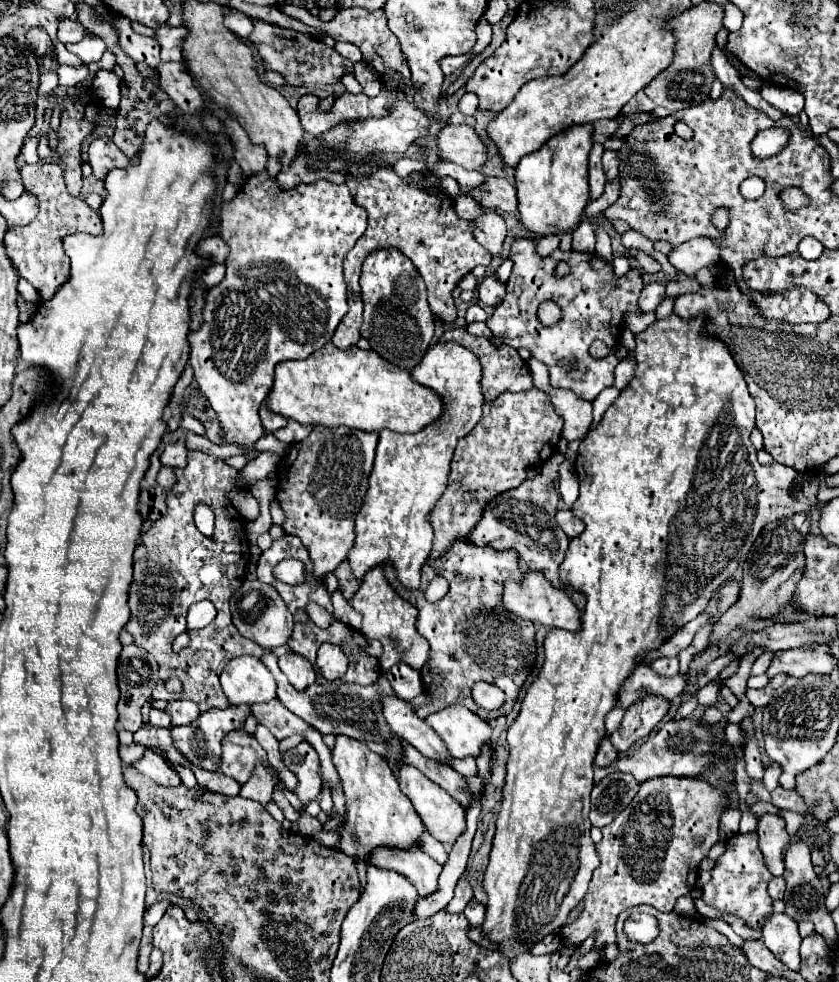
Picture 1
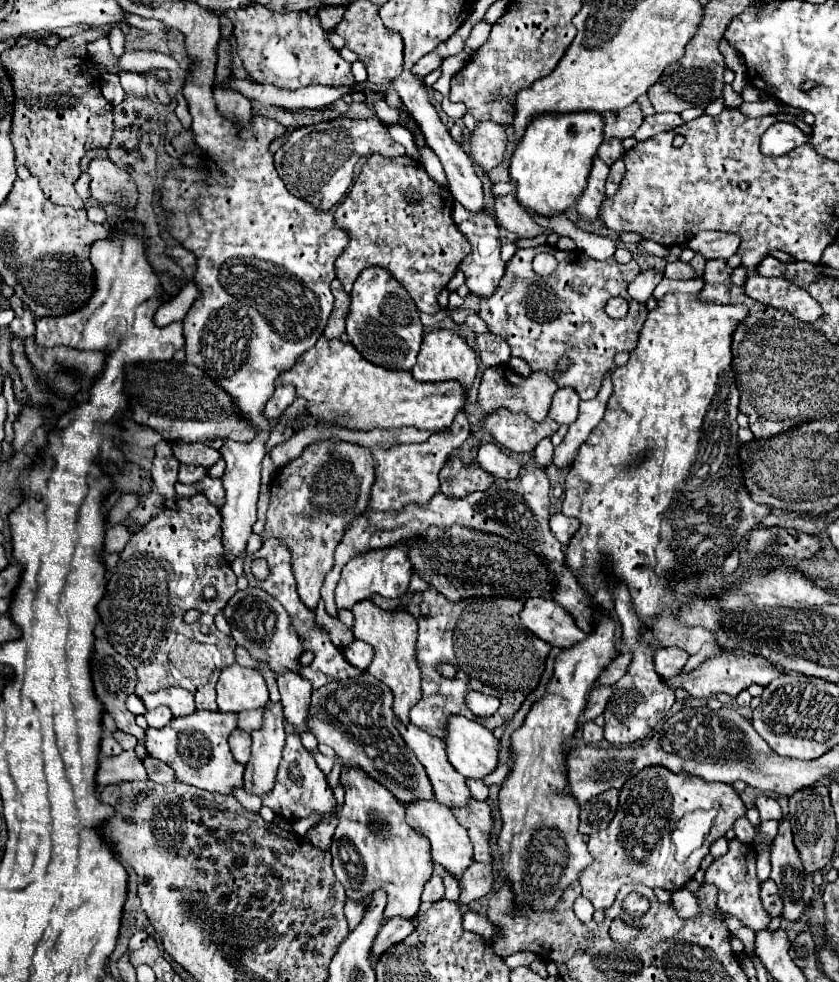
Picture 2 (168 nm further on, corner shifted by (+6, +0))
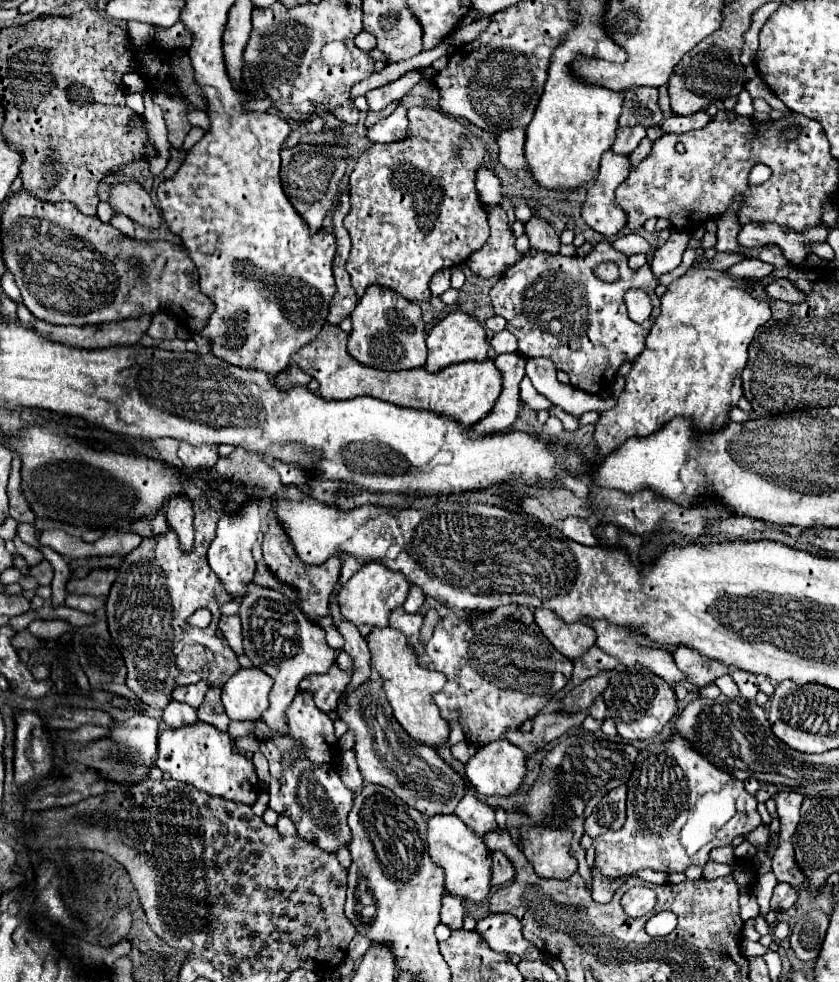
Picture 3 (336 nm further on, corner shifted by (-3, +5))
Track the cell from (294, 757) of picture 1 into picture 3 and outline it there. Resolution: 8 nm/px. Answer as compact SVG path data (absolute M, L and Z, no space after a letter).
M275 738L261 742L261 754L269 760L271 766L271 784L269 784L269 808L277 814L289 816L297 828L297 836L315 844L323 852L335 854L341 846L351 842L351 832L347 826L347 814L353 806L353 790L349 790L343 780L339 778L333 766L315 768L307 764L307 760L297 760L291 768L281 770L281 756L283 750L293 746L291 738Z

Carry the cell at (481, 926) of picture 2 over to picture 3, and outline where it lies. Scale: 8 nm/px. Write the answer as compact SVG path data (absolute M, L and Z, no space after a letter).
M489 914L477 922L477 932L495 952L515 954L523 960L543 960L541 950L535 948L529 940L523 940L521 924L511 914Z

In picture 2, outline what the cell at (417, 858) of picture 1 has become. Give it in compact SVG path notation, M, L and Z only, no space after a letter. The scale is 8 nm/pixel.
M432 875L422 891L422 901L438 901L444 897L444 885L438 875Z

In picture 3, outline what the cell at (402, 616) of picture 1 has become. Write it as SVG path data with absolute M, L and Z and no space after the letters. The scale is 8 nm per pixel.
M383 628L373 630L367 638L369 650L371 650L371 668L379 674L383 680L383 692L393 708L395 720L401 724L401 728L419 744L427 744L431 748L437 748L449 740L449 724L441 718L439 708L435 706L431 694L445 684L445 676L441 672L431 672L419 666L415 650L409 646L407 636L399 630Z

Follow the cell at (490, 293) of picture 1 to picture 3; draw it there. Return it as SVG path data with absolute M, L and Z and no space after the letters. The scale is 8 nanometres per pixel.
M501 206L489 208L489 226L491 226L491 236L487 238L483 248L471 254L467 260L473 274L481 278L493 278L505 272L513 264L517 264L523 256L515 248L515 234L509 228L507 214Z

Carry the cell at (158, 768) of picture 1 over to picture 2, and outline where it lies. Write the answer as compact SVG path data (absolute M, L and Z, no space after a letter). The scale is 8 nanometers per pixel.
M124 751L116 757L100 757L96 783L98 787L106 787L110 783L120 781L148 781L148 773L144 769L142 759L138 759L136 751Z

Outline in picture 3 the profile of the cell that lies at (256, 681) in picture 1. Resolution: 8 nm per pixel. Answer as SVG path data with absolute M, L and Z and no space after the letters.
M239 668L223 686L223 706L231 720L259 720L269 708L271 676L259 668Z

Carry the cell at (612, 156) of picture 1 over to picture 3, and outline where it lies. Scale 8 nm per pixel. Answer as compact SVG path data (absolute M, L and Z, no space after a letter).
M627 126L627 128L617 128L617 138L613 144L615 154L625 154L629 156L639 142L645 138L645 128L643 126Z

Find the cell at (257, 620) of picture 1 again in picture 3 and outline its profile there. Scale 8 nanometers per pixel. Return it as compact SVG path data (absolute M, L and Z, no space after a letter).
M251 586L249 594L243 598L243 604L239 606L239 618L243 624L245 656L253 662L255 668L263 670L275 680L269 694L271 706L263 712L263 722L267 722L269 728L275 728L281 734L285 734L287 724L283 716L297 694L299 680L303 680L303 676L309 676L309 674L327 672L327 668L331 668L331 664L335 664L337 660L337 650L333 650L325 642L323 628L319 628L317 624L311 624L291 598L271 588Z

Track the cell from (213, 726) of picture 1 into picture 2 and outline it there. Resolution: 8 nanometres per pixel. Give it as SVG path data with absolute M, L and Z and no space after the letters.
M194 711L188 717L176 717L162 729L146 729L148 755L168 763L176 771L176 779L198 789L232 793L234 787L242 787L244 765L240 765L228 747L228 735L236 729L238 715L222 711Z

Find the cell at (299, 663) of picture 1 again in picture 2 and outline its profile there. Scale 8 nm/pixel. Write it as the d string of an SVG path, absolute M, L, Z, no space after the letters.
M284 669L276 681L282 695L284 717L298 731L306 731L306 713L308 713L308 703L312 693L310 681L306 681L304 677L300 677L298 671L292 671L292 669Z

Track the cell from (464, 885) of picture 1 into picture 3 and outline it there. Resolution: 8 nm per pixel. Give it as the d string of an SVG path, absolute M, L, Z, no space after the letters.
M493 852L491 856L493 856L493 880L491 880L491 884L493 886L507 884L515 876L515 868L513 868L511 860L503 852Z

